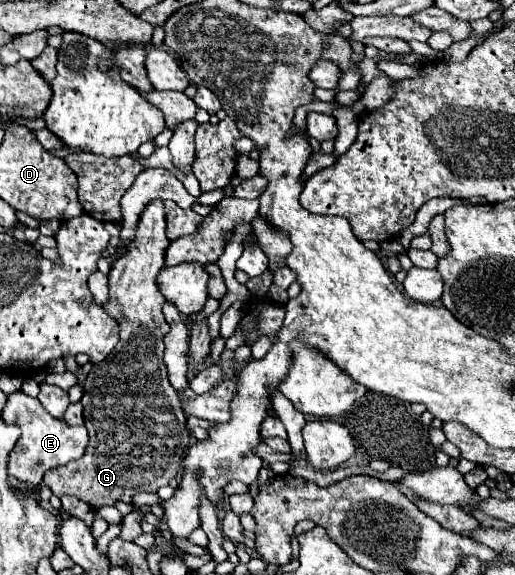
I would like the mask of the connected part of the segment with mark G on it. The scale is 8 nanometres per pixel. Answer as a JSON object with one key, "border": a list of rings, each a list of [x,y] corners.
{"border":[[[153,199],[143,215],[139,217],[135,239],[127,245],[127,253],[119,257],[109,273],[109,301],[103,305],[107,313],[119,321],[121,325],[121,341],[111,351],[111,355],[93,365],[87,381],[83,385],[85,393],[81,399],[85,413],[85,427],[89,429],[89,445],[81,459],[71,461],[63,467],[47,471],[43,477],[45,487],[53,491],[53,495],[75,495],[77,499],[89,503],[93,509],[99,505],[113,505],[117,499],[131,503],[133,495],[139,491],[157,491],[177,475],[181,469],[181,459],[185,455],[185,447],[191,443],[191,435],[185,427],[185,415],[179,407],[179,395],[171,387],[167,379],[167,369],[163,363],[165,343],[163,337],[169,333],[169,323],[165,321],[161,307],[165,303],[163,293],[159,291],[157,275],[165,267],[165,249],[169,247],[169,239],[165,235],[165,209],[161,199]]]}

